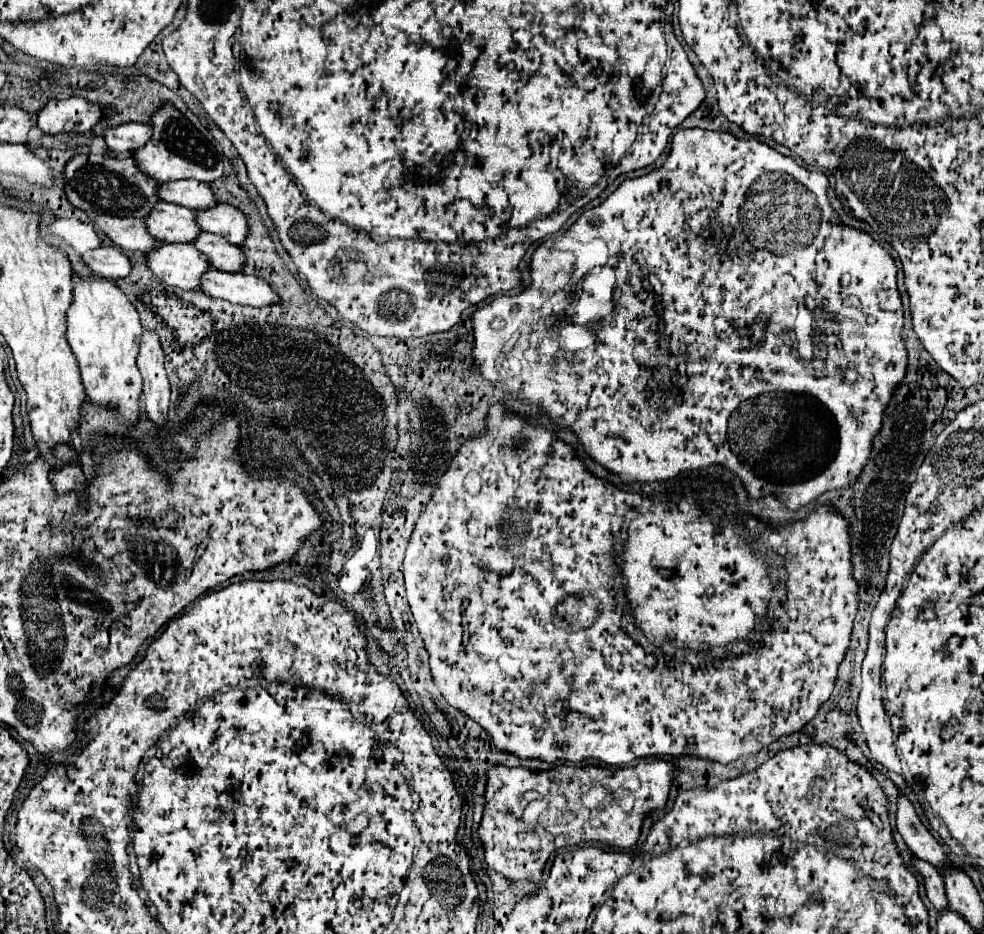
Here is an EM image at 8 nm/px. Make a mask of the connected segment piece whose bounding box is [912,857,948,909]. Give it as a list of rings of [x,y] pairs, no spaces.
[[[912,857],[912,865],[918,871],[918,875],[924,879],[924,887],[926,887],[930,903],[936,909],[948,907],[946,893],[944,893],[944,881],[942,881],[938,869],[934,869],[934,865],[930,865],[928,861],[918,861],[918,857]]]

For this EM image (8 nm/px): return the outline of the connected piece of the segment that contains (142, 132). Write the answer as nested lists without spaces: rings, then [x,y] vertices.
[[[122,123],[104,129],[104,141],[114,153],[132,153],[150,139],[152,127],[148,123]]]

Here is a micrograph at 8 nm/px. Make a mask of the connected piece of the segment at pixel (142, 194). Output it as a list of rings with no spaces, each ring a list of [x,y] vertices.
[[[76,155],[64,165],[62,171],[64,191],[68,201],[90,213],[90,215],[116,215],[116,217],[138,217],[150,213],[152,205],[158,201],[156,187],[158,181],[142,173],[132,157],[116,155]]]

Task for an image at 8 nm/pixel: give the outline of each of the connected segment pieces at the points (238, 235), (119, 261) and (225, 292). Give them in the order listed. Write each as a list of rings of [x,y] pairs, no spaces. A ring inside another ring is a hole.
[[[218,203],[214,209],[196,209],[196,221],[202,225],[202,231],[218,233],[232,241],[234,245],[242,245],[246,237],[246,217],[234,205]]]
[[[96,247],[82,255],[84,263],[104,279],[120,279],[130,273],[130,261],[118,247]]]
[[[208,269],[202,275],[202,293],[214,299],[226,299],[230,303],[238,305],[268,305],[278,301],[278,297],[272,293],[266,281],[244,275],[244,273],[222,273],[216,269]]]

